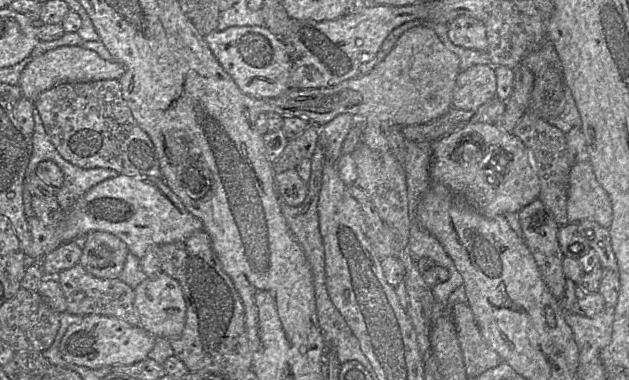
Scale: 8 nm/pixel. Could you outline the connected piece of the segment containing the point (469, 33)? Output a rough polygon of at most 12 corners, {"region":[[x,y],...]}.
{"region":[[459,16],[447,25],[449,40],[485,52],[483,23]]}

